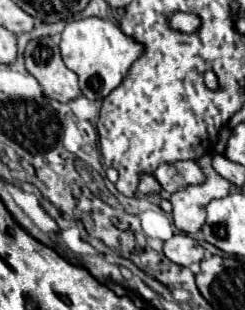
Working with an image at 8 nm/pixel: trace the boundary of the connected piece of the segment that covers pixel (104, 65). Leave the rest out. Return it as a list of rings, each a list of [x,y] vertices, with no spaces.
[[[87,17],[67,23],[61,33],[59,47],[65,65],[77,73],[79,87],[91,101],[99,101],[101,97],[107,97],[115,87],[119,87],[131,65],[143,55],[145,49],[139,41],[125,35],[119,25],[99,17]]]

